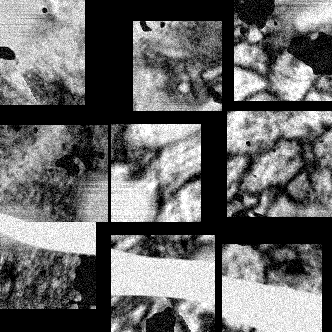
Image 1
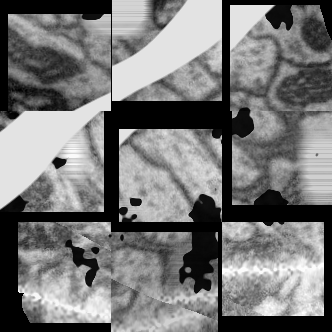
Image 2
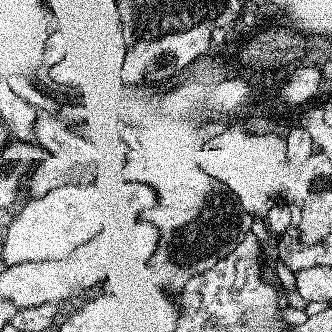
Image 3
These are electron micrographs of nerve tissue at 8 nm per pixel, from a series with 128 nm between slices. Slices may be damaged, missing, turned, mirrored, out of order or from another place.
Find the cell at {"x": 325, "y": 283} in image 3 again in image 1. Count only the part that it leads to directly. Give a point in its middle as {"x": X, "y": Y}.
{"x": 243, "y": 266}

